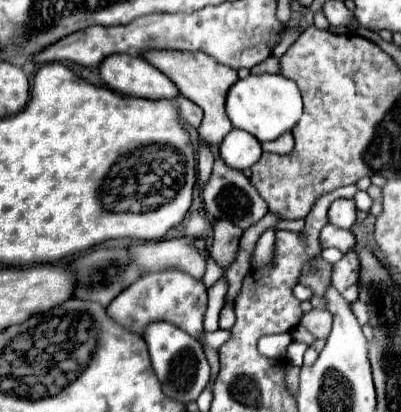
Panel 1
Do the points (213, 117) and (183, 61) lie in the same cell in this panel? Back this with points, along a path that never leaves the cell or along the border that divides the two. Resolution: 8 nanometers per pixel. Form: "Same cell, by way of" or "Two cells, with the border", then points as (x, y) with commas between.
Same cell, by way of (202, 89)

